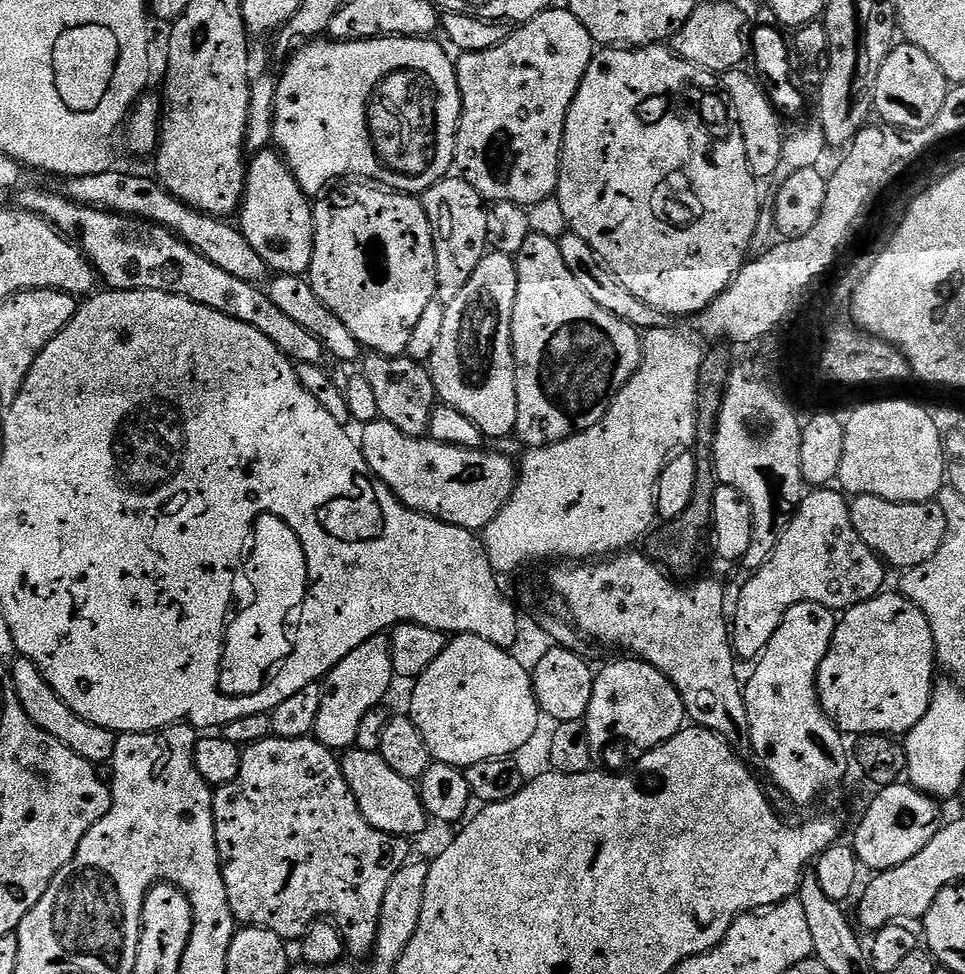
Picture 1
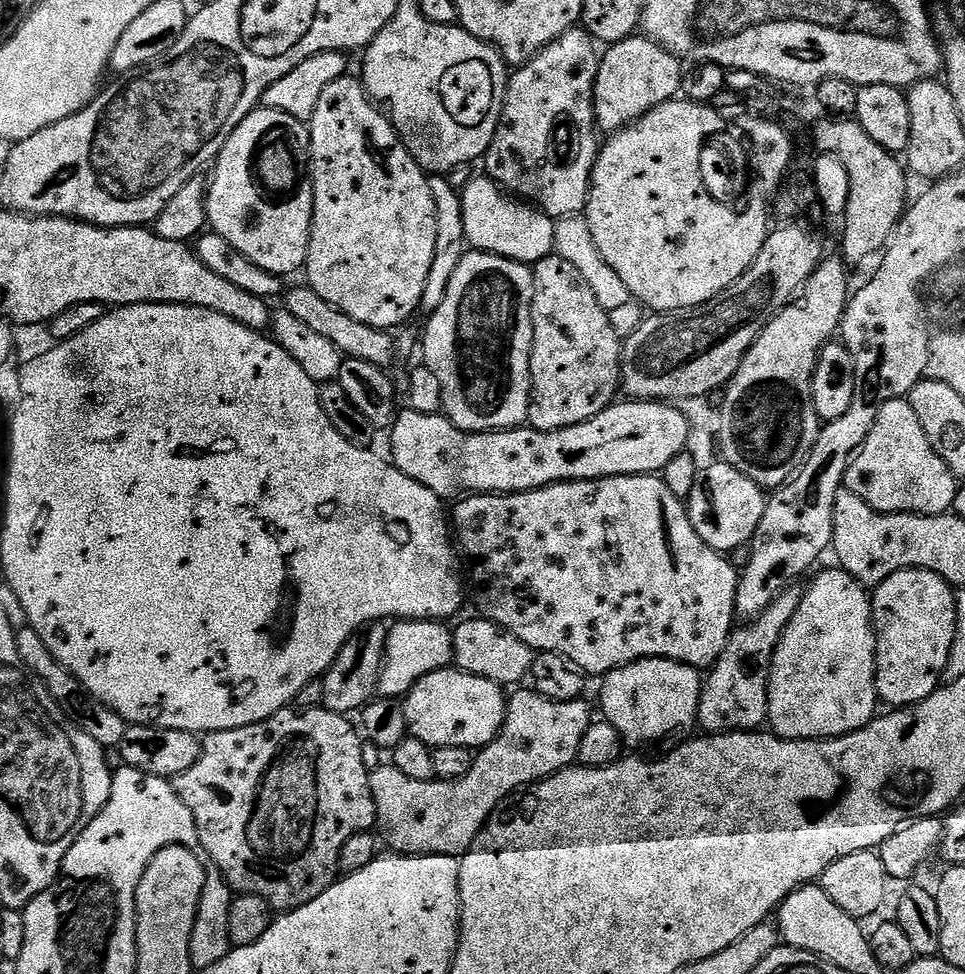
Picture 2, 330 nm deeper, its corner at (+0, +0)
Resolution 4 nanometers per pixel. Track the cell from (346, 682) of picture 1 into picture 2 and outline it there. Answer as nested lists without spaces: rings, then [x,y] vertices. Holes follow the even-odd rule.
[[[401,620],[388,630],[384,665],[380,671],[379,695],[384,698],[403,698],[426,674],[449,667],[453,663],[453,629],[439,620]]]

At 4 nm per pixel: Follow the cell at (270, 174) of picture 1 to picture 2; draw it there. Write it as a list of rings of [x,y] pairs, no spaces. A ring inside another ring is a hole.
[[[257,106],[256,109],[246,119],[241,122],[234,134],[224,143],[224,149],[214,161],[214,167],[211,169],[212,180],[208,184],[208,223],[211,231],[226,238],[234,250],[241,252],[254,266],[262,266],[262,270],[270,270],[274,275],[281,278],[288,278],[291,272],[296,272],[305,267],[308,263],[308,243],[312,233],[312,181],[310,179],[310,128],[303,120],[296,120],[290,114],[270,110],[263,106]]]

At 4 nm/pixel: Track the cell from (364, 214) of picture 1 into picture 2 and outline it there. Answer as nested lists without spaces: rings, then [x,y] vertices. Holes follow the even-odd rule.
[[[345,74],[336,82],[330,82],[330,86],[322,90],[322,98],[318,98],[318,106],[314,106],[314,114],[310,121],[310,179],[312,181],[312,233],[308,243],[307,287],[314,289],[318,298],[330,302],[330,306],[342,310],[342,314],[350,314],[354,322],[362,322],[366,326],[385,330],[396,330],[407,325],[409,323],[407,320],[412,315],[417,315],[422,302],[422,290],[426,290],[426,278],[434,262],[434,238],[438,238],[434,194],[430,194],[429,173],[420,168],[418,162],[414,162],[414,158],[400,141],[392,121],[377,107],[364,89],[363,83],[357,77],[355,80],[352,74]]]

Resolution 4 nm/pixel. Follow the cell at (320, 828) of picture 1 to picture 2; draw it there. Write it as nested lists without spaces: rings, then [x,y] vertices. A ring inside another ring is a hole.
[[[289,706],[254,726],[207,733],[200,746],[198,762],[194,762],[194,766],[190,766],[190,770],[175,777],[176,793],[180,795],[182,802],[186,802],[190,814],[194,814],[194,822],[198,826],[200,847],[206,849],[210,858],[214,858],[216,867],[219,868],[233,893],[262,898],[272,909],[280,912],[289,912],[292,908],[302,906],[306,902],[318,898],[318,894],[325,892],[337,879],[340,851],[342,846],[346,846],[346,838],[359,832],[369,831],[376,824],[376,803],[372,797],[370,769],[366,766],[366,762],[362,762],[362,746],[365,741],[358,731],[357,725],[353,721],[352,725],[350,721],[348,716],[328,712],[322,706],[302,710]]]

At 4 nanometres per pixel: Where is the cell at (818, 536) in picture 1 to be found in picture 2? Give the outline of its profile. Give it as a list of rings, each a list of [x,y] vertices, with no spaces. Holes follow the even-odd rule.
[[[796,586],[786,589],[755,620],[740,626],[744,628],[737,627],[726,642],[726,650],[722,650],[718,662],[707,669],[700,690],[698,717],[699,727],[705,733],[746,732],[759,729],[767,721],[768,674],[776,644],[800,605],[802,592],[798,589]]]

